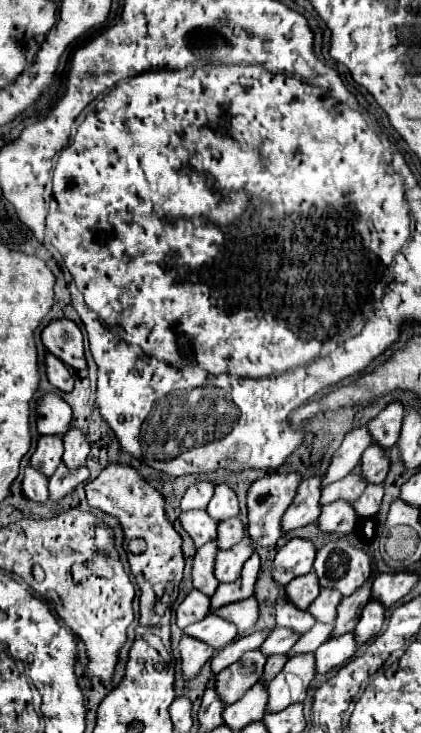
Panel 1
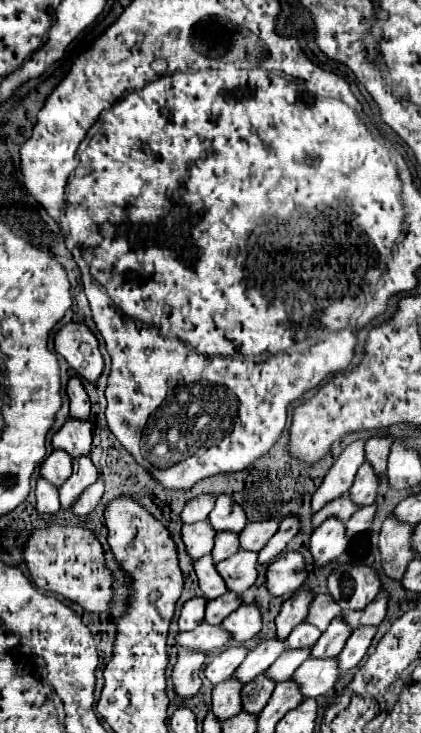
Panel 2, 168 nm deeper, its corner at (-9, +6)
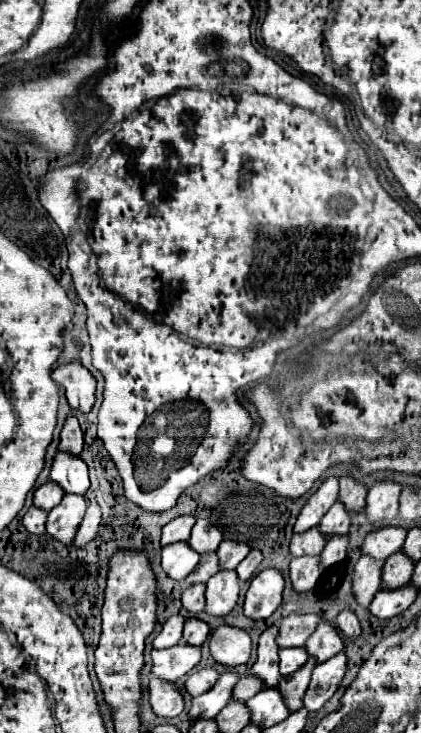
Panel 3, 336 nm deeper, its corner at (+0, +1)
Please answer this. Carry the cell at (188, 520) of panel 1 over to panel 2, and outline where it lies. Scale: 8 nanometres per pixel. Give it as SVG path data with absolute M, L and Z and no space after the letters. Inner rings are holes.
M196 521L196 523L182 525L182 539L194 561L200 559L204 553L212 551L214 535L216 535L216 531L212 529L212 525L208 521Z

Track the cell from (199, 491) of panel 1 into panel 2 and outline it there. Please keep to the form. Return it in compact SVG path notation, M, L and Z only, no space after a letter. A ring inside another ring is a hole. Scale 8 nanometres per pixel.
M198 495L190 499L182 511L182 521L184 523L194 523L194 521L204 521L208 513L212 511L212 505L216 501L216 495Z

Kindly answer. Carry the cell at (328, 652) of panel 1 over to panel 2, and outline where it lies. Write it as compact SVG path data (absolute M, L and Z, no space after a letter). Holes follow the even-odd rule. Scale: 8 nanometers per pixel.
M310 657L294 673L304 697L324 695L338 679L338 657Z

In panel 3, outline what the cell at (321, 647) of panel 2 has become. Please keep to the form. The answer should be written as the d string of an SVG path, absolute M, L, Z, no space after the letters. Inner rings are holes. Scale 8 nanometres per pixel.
M309 658L307 666L303 670L299 670L299 674L293 674L291 678L281 678L281 682L279 682L279 692L281 692L283 704L291 714L303 708L303 696L309 686L309 676L311 676L313 668L315 668L315 662L311 662L311 658Z

